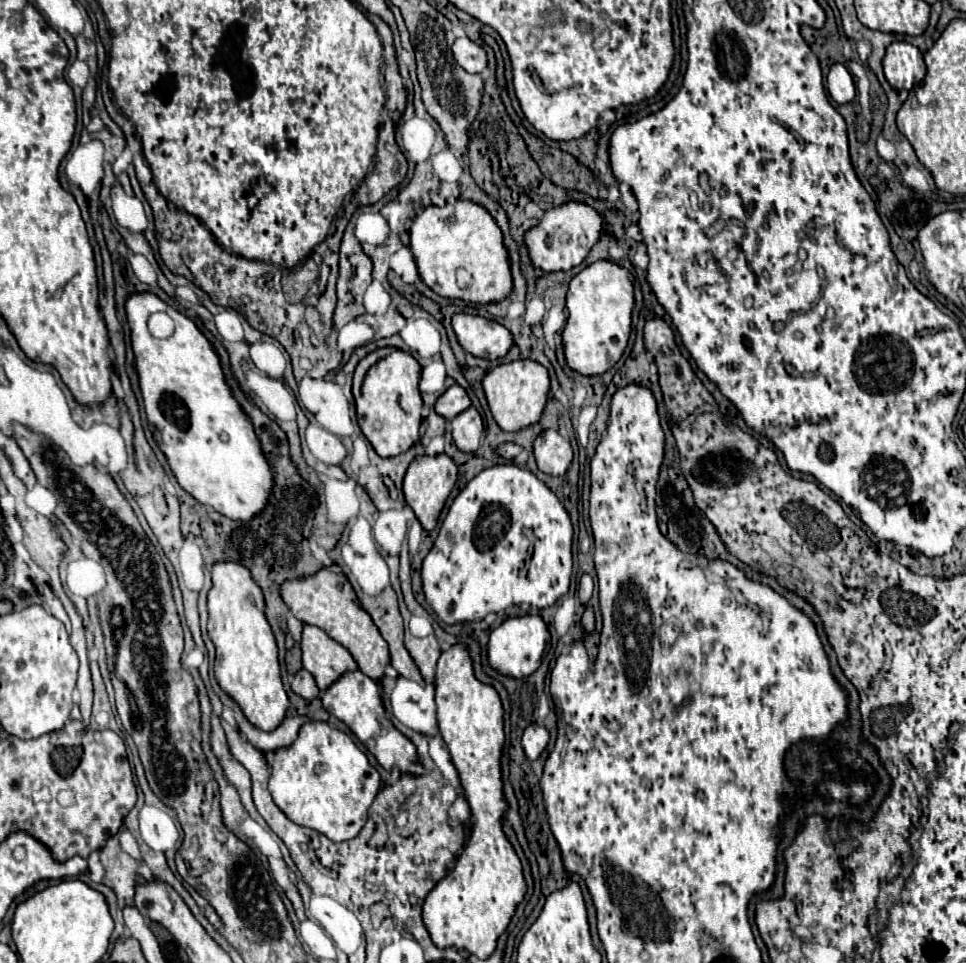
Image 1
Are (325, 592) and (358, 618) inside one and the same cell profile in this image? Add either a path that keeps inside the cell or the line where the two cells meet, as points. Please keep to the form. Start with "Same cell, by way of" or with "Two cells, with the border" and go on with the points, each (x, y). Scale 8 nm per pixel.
Same cell, by way of (346, 602)

